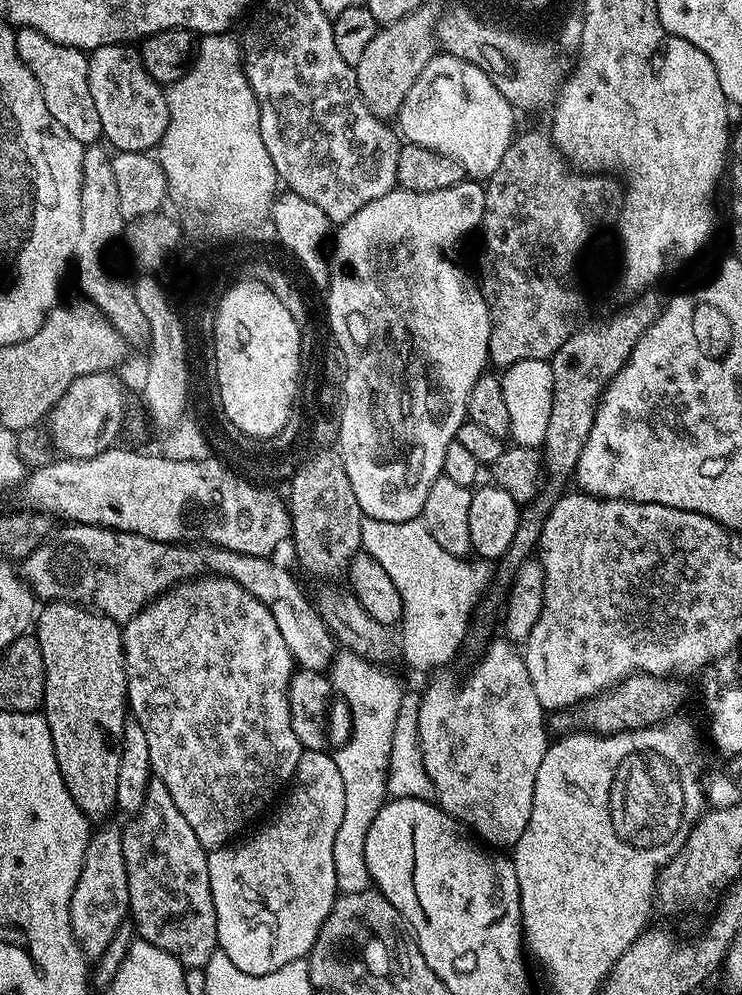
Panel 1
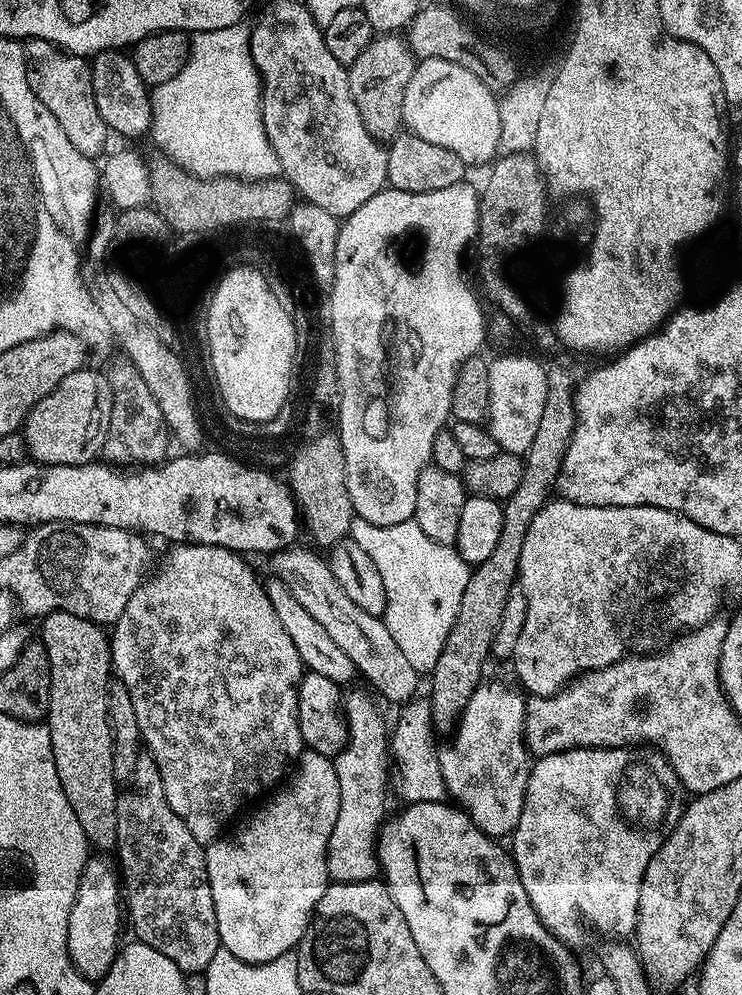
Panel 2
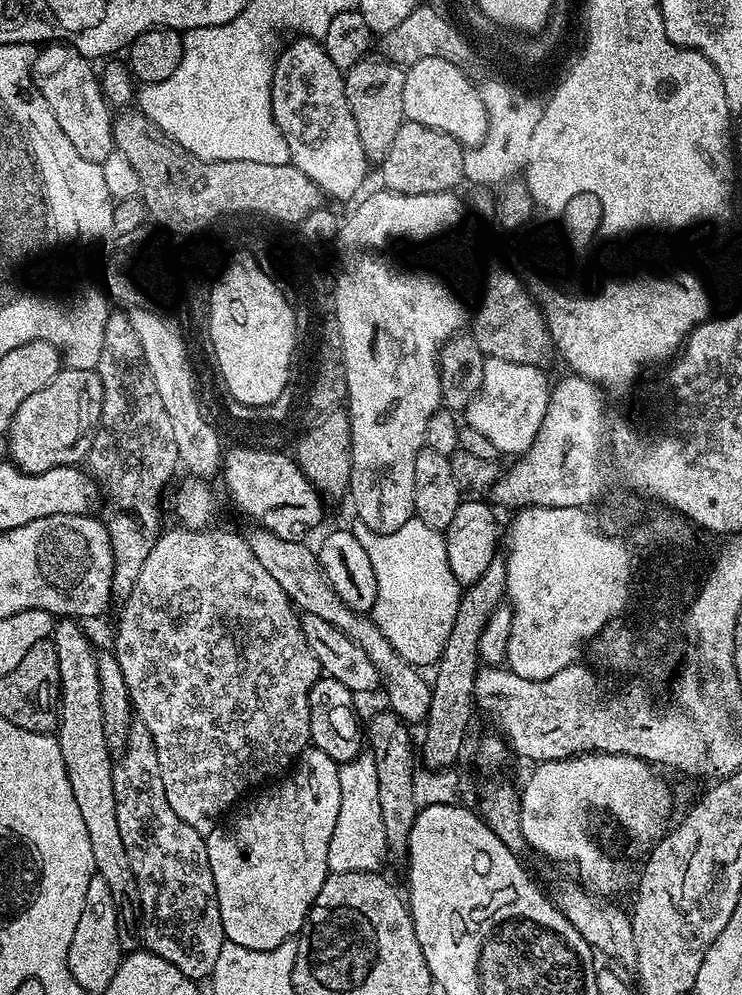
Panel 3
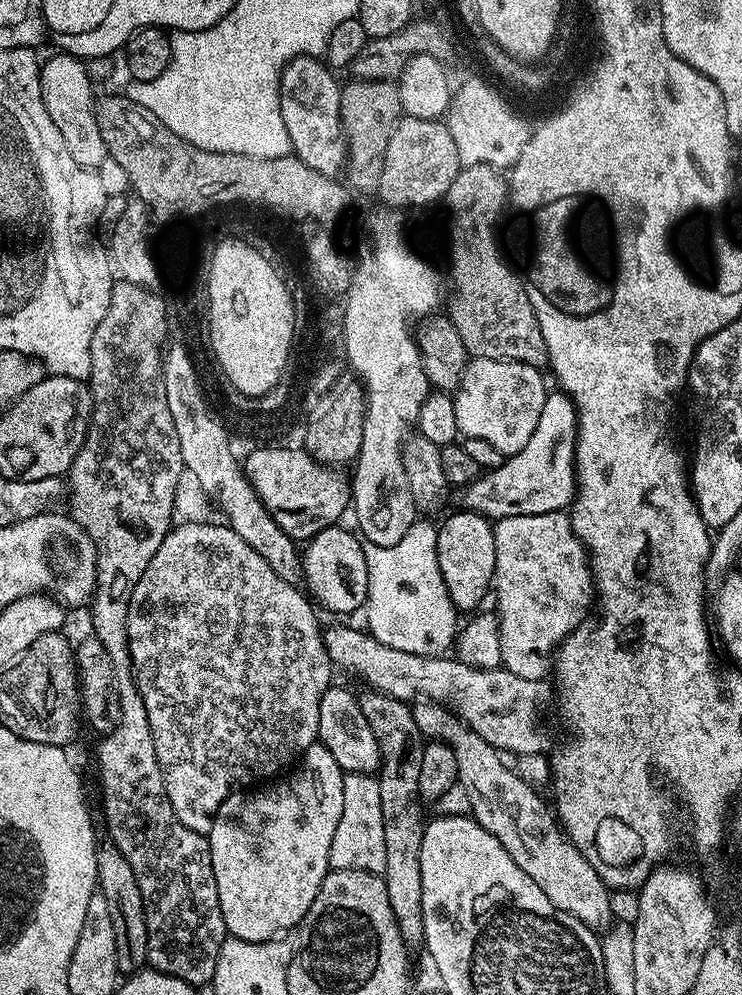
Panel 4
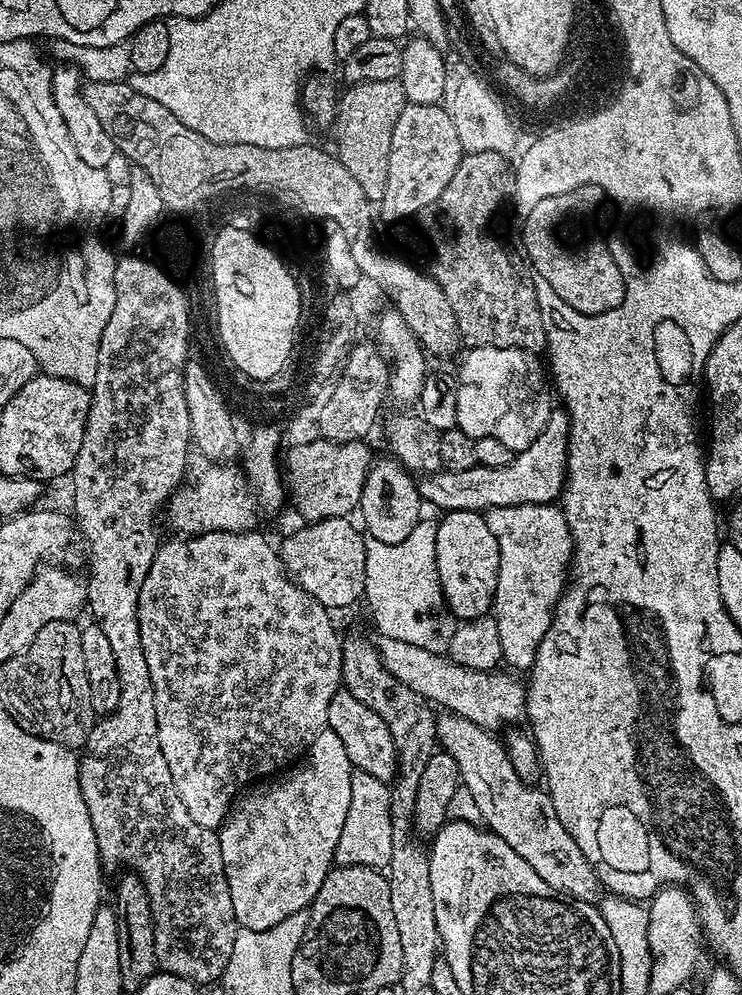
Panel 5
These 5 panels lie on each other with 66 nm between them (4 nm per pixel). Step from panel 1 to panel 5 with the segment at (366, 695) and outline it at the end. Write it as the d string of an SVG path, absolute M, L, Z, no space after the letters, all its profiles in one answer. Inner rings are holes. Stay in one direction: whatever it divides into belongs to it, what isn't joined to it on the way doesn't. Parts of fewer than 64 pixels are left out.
M359 770L353 771L346 822L342 822L342 834L338 834L335 858L337 865L349 864L381 870L389 867L392 853L392 819L388 810L389 791L385 781Z

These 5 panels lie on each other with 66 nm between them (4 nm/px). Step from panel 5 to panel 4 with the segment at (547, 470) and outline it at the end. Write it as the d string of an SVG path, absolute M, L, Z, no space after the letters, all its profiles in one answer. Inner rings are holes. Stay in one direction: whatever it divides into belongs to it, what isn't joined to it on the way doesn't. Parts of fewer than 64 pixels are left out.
M549 391L546 402L542 406L542 414L538 418L538 426L534 426L534 434L530 434L530 442L518 450L518 454L507 457L497 468L485 471L483 475L467 485L472 492L463 489L462 500L465 509L479 512L493 521L507 516L525 516L526 514L550 514L564 512L571 505L576 494L576 426L578 417L572 397L563 391Z

